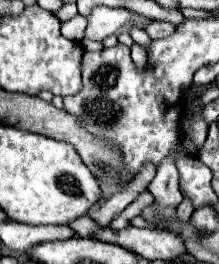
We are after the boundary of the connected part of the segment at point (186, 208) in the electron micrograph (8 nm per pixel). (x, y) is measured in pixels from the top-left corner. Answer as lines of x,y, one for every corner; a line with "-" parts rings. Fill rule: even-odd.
183,194
183,200
181,204
177,207
177,214
181,222
186,222
190,219
192,213
194,211
193,205
191,204
191,200
187,198

